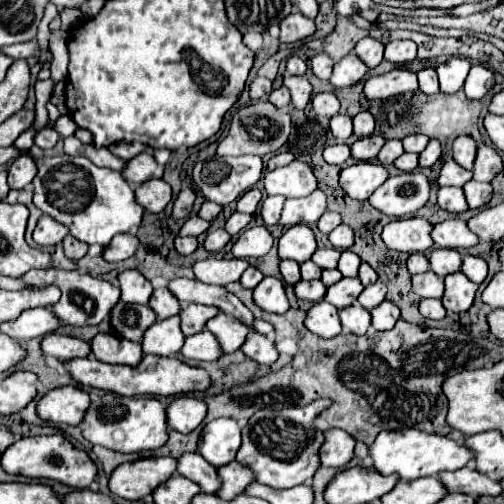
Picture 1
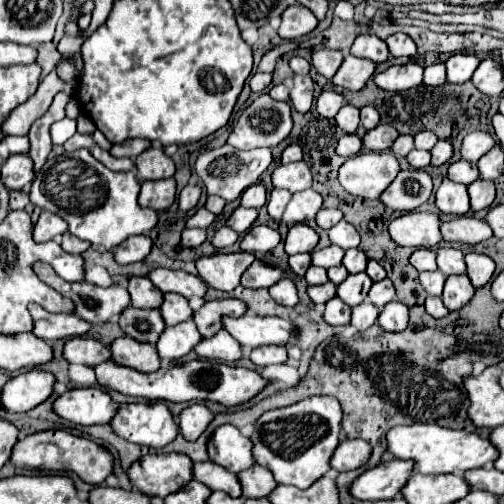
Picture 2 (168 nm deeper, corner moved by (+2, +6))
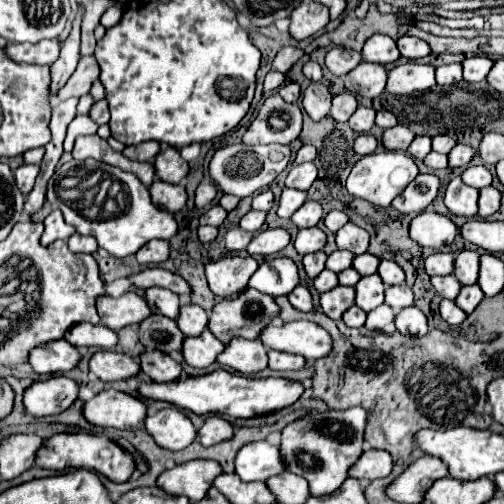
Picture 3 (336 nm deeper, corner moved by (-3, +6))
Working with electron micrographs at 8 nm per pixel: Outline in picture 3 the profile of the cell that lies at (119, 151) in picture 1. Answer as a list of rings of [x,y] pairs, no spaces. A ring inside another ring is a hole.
[[[142,142],[138,146],[128,146],[122,154],[130,160],[136,160],[136,162],[150,162],[156,158],[158,152],[160,152],[158,142]]]

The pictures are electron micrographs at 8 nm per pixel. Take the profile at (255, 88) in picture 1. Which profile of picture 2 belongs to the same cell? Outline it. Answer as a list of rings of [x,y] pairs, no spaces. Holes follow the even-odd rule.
[[[257,72],[257,74],[253,74],[253,78],[251,78],[249,84],[251,84],[251,90],[253,92],[261,92],[261,90],[265,90],[271,84],[271,74]]]

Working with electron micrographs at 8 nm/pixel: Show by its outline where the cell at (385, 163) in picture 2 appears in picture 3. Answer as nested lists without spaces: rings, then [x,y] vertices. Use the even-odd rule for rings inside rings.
[[[384,150],[384,152],[376,152],[376,154],[368,154],[362,160],[358,160],[346,180],[346,188],[352,196],[368,200],[374,206],[390,206],[392,200],[408,186],[408,182],[412,182],[418,176],[418,166],[414,162],[412,156],[408,156],[408,152],[392,152],[392,150]]]

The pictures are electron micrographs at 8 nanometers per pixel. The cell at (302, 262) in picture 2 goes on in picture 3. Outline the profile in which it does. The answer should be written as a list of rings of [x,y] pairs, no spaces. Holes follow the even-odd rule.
[[[316,252],[316,254],[306,254],[302,258],[302,264],[304,264],[304,270],[310,278],[316,278],[322,270],[324,270],[324,264],[326,264],[326,254],[324,252]]]

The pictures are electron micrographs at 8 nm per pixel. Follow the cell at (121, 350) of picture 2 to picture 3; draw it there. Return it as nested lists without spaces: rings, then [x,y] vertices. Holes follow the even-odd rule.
[[[146,352],[140,356],[142,372],[154,382],[174,382],[182,376],[182,366],[164,352]]]

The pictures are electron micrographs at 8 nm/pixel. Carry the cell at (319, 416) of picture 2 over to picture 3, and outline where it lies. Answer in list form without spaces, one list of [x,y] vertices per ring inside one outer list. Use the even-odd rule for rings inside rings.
[[[348,408],[342,412],[328,410],[322,414],[306,414],[282,430],[282,456],[290,472],[308,480],[312,496],[336,492],[348,478],[348,470],[364,452],[364,428],[368,412],[364,408]]]

